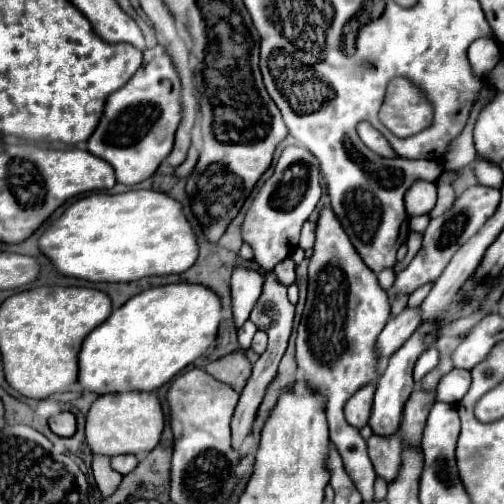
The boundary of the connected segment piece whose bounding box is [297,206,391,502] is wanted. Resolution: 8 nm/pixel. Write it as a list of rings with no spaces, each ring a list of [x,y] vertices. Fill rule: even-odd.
[[[329,206],[323,208],[317,224],[315,252],[309,262],[307,304],[297,330],[297,364],[303,370],[305,382],[313,390],[327,396],[325,412],[329,422],[329,438],[339,450],[345,472],[365,502],[373,502],[373,482],[377,474],[367,456],[367,442],[363,440],[359,428],[351,426],[343,416],[343,404],[363,384],[377,380],[377,338],[389,316],[389,294],[379,286],[377,276],[359,258],[333,210]]]

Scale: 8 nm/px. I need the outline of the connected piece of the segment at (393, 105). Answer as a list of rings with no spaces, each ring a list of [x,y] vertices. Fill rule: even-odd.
[[[393,78],[389,82],[379,118],[387,128],[391,128],[395,136],[407,138],[431,124],[433,110],[409,80]]]

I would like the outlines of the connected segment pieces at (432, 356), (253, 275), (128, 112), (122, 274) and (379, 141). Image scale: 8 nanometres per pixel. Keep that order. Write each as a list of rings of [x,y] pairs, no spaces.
[[[429,348],[423,352],[423,356],[419,356],[417,364],[415,364],[415,370],[413,370],[413,376],[425,376],[427,372],[431,372],[439,362],[439,354],[435,348]]]
[[[237,266],[231,278],[231,296],[233,296],[233,318],[237,328],[249,318],[253,304],[257,302],[263,290],[263,276],[255,268]]]
[[[155,46],[145,52],[151,52],[151,58],[141,66],[141,72],[135,72],[123,88],[107,98],[103,116],[87,140],[91,154],[107,160],[115,170],[117,182],[127,186],[155,174],[157,166],[173,150],[173,136],[181,120],[181,84],[165,48]]]
[[[129,190],[123,194],[91,194],[78,198],[41,236],[39,248],[57,266],[59,274],[89,282],[133,282],[145,276],[181,274],[199,258],[199,240],[183,214],[183,206],[169,194],[155,190]]]
[[[361,122],[361,124],[357,126],[357,132],[359,132],[361,140],[363,140],[363,142],[365,142],[365,144],[367,144],[371,150],[379,154],[381,157],[397,157],[388,141],[384,138],[383,134],[381,134],[379,130],[375,130],[371,124]]]

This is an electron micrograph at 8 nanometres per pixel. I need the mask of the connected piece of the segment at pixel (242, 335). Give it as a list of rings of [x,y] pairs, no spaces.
[[[247,320],[241,328],[239,328],[239,346],[243,348],[243,350],[247,350],[249,346],[251,346],[251,340],[253,340],[253,334],[257,332],[257,328],[255,328],[255,324],[251,322],[251,320]]]

